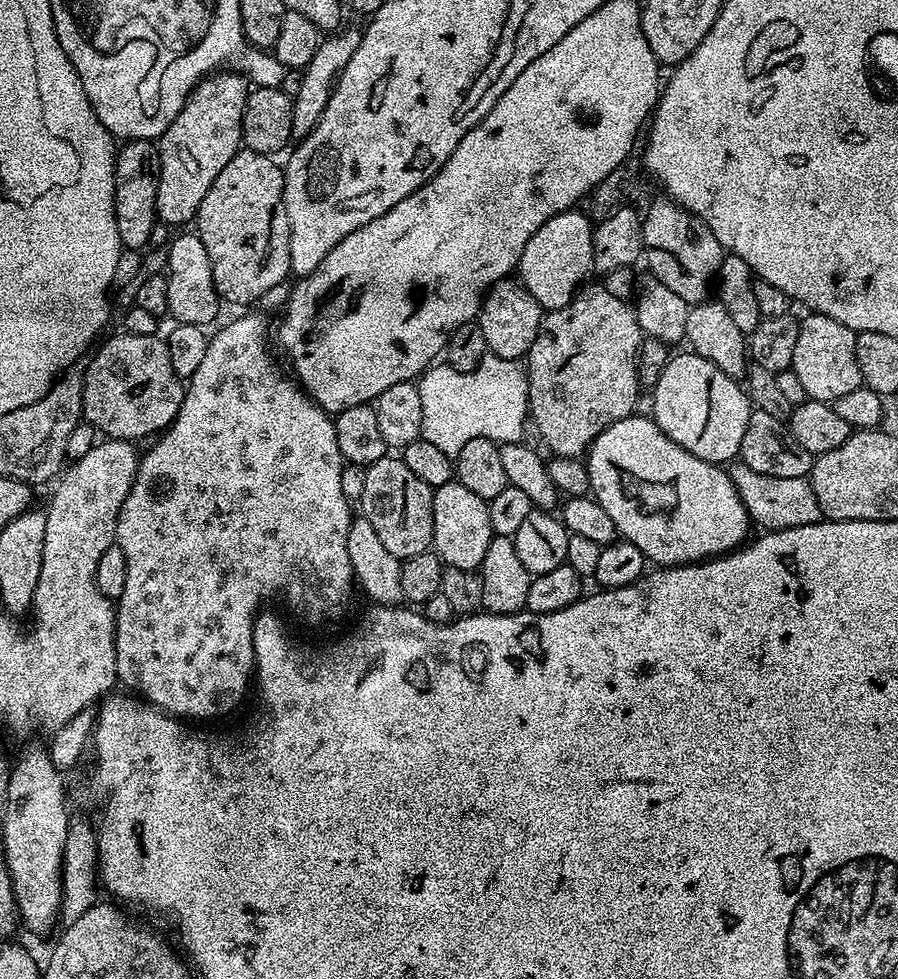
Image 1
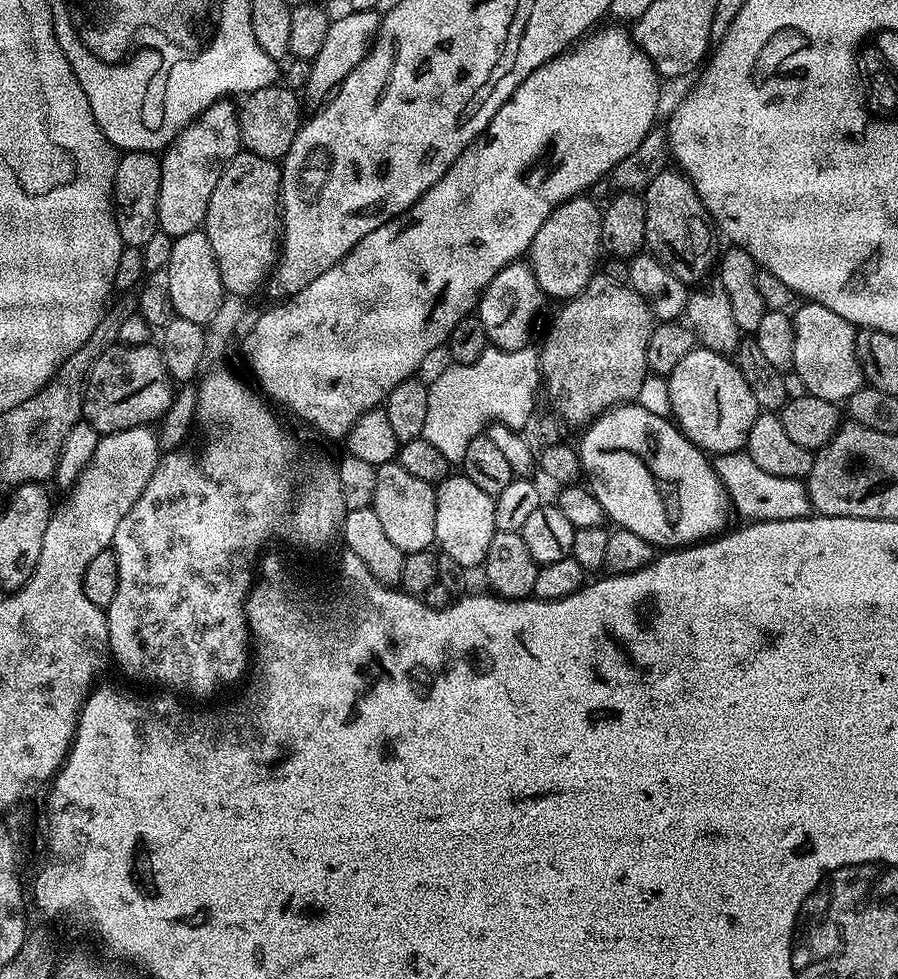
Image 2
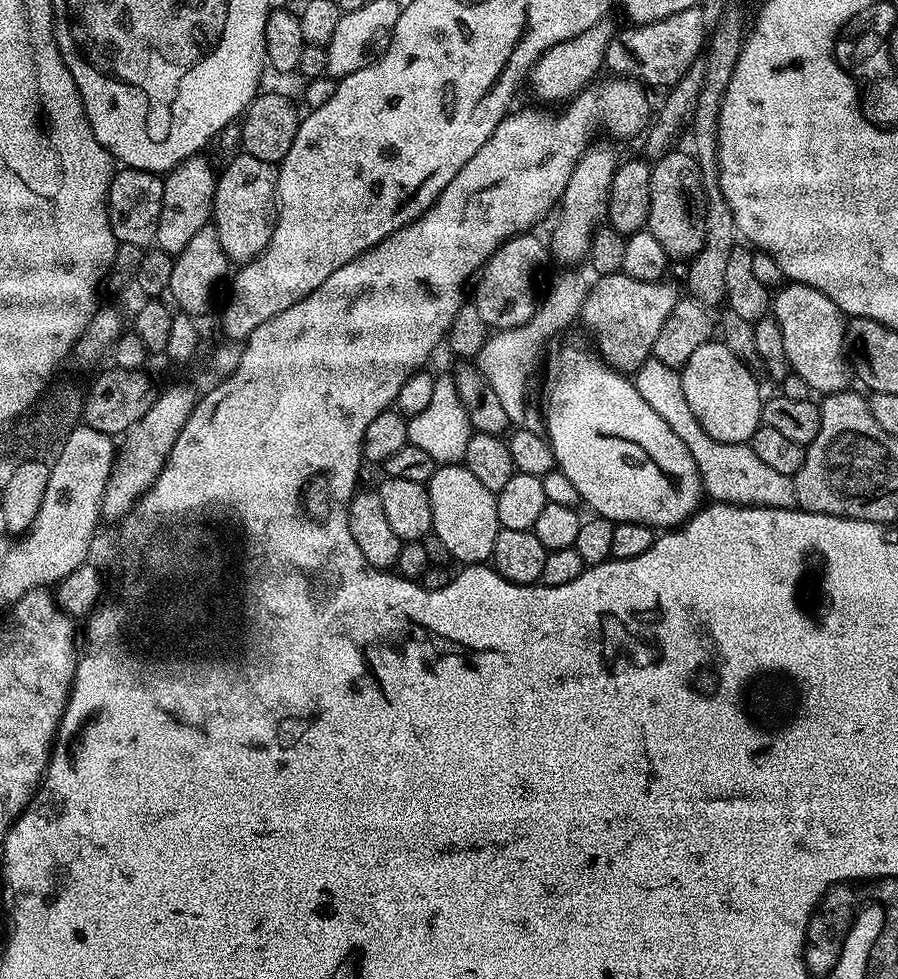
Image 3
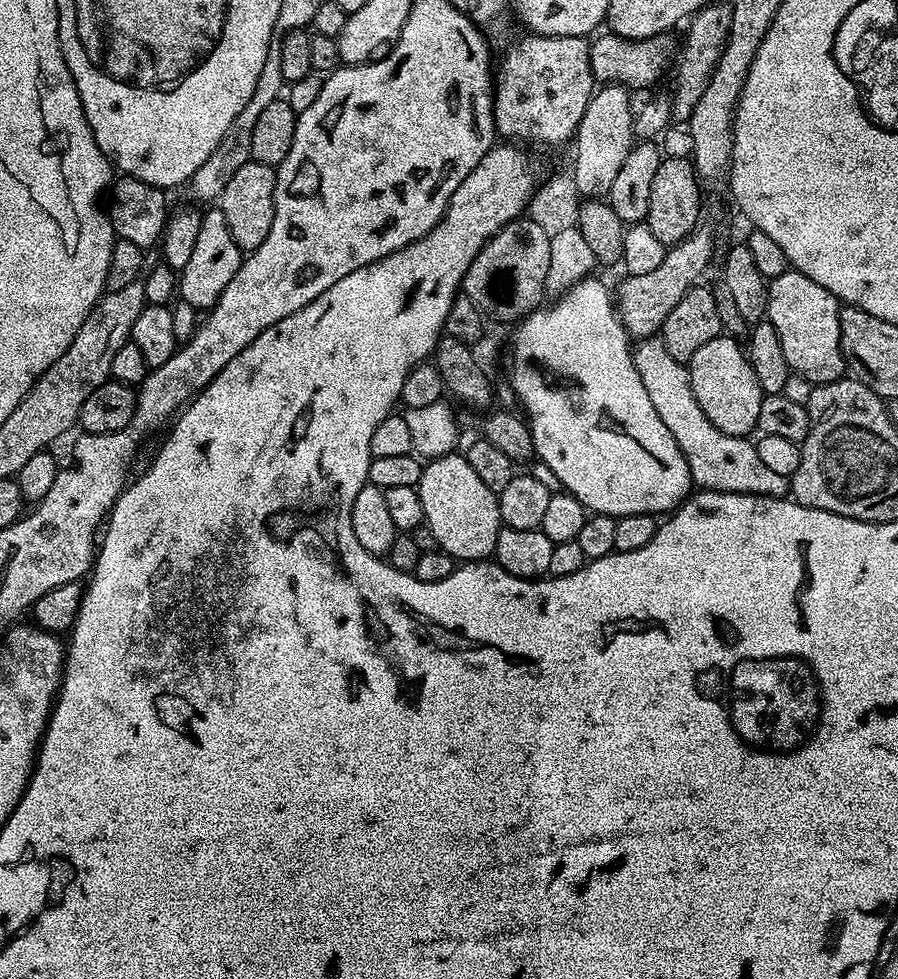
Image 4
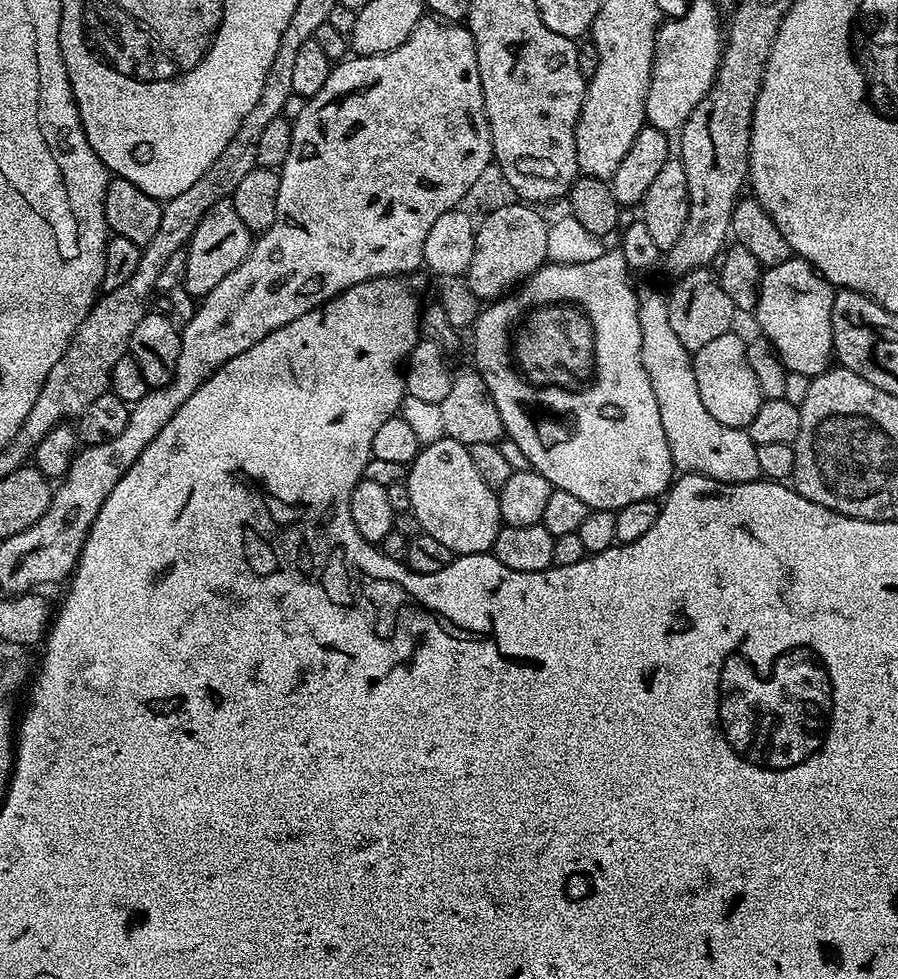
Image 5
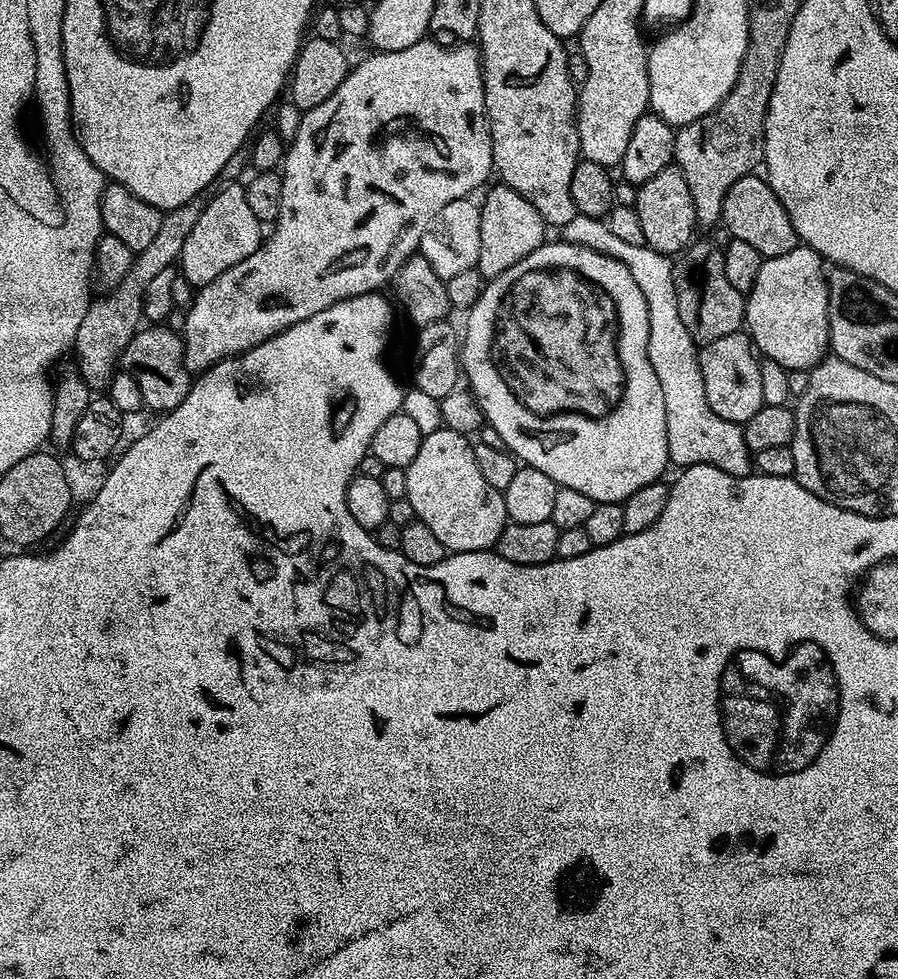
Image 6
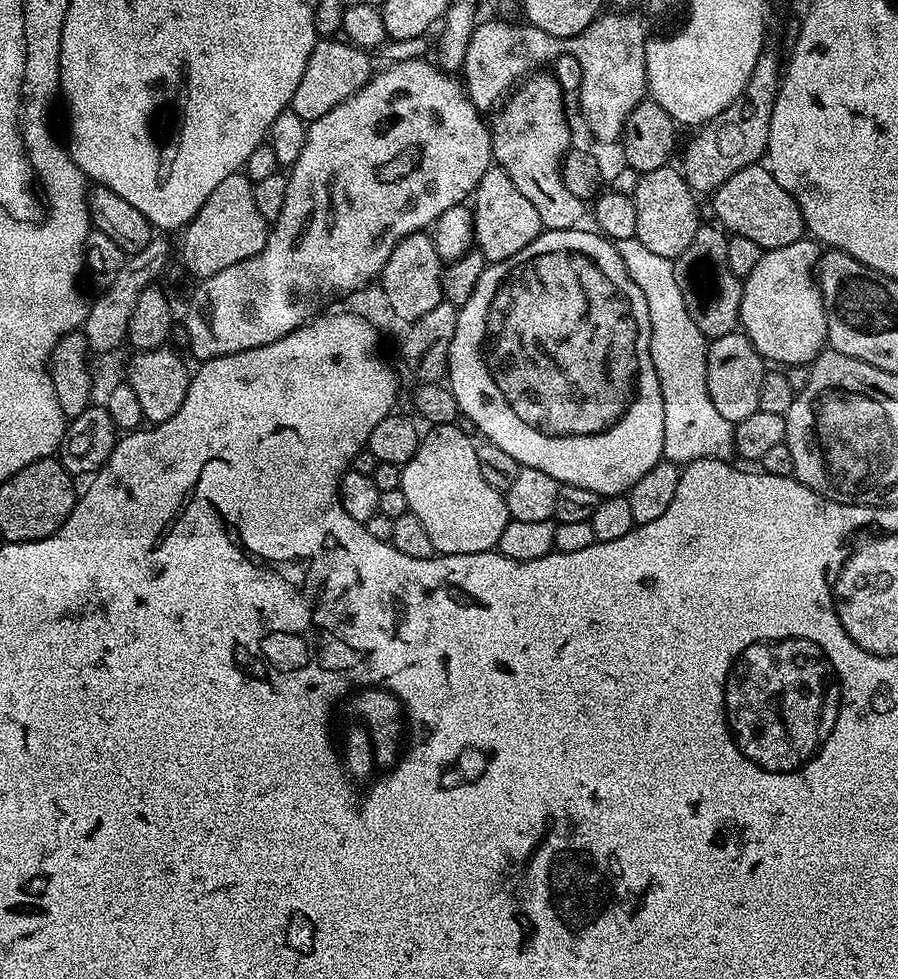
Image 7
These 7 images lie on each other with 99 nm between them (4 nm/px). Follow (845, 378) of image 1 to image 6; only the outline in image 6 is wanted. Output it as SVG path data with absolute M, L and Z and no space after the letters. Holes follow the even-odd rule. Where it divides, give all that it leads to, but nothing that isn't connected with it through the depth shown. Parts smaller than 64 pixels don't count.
M799 246L790 250L788 254L765 259L763 266L758 270L758 278L754 278L754 286L746 294L746 299L744 301L744 322L746 331L748 335L751 336L752 343L757 353L759 353L763 359L778 362L778 366L782 366L789 370L802 370L803 372L808 372L815 368L830 352L830 345L828 342L828 282L826 279L826 264L821 256L810 247Z

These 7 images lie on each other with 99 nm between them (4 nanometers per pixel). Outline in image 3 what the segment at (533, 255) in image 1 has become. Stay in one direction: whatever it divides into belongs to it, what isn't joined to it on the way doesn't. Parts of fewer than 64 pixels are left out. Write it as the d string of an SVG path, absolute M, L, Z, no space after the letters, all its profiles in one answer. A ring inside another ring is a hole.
M593 146L584 153L581 160L576 163L574 174L570 174L570 182L566 182L566 190L560 195L558 212L560 217L556 220L556 225L552 228L552 244L550 240L550 252L553 257L557 256L564 264L576 264L579 260L583 261L590 250L592 236L597 230L598 225L608 215L608 199L610 198L610 182L614 178L618 167L618 159L608 148Z

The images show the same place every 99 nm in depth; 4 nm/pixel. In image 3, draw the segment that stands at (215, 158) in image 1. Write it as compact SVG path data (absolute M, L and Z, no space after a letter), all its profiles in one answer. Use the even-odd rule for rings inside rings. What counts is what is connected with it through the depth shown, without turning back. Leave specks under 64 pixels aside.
M197 154L186 158L179 166L163 177L164 193L162 194L162 214L158 218L158 234L156 235L155 247L161 248L171 254L186 250L186 242L202 230L212 220L212 203L216 193L217 169L212 169L212 164L207 160L207 155Z

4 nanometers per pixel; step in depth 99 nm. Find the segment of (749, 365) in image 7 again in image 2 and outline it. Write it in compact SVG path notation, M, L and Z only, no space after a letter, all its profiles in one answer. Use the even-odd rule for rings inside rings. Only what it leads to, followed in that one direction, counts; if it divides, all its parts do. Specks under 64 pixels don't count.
M697 346L678 362L678 366L674 366L666 379L670 390L671 419L701 452L721 456L741 451L747 445L750 426L754 426L762 409L756 404L746 379L725 353Z

